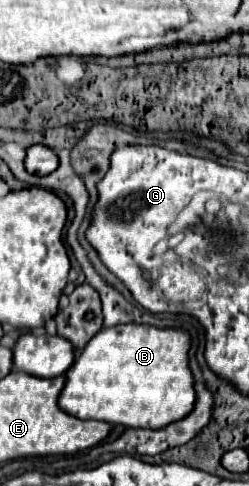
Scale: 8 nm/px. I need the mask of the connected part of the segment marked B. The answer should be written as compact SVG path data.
M127 323L119 327L105 327L67 371L67 385L61 393L59 405L65 413L79 419L101 419L125 427L161 429L173 421L187 417L195 407L195 379L189 369L191 337L181 327L153 327Z

